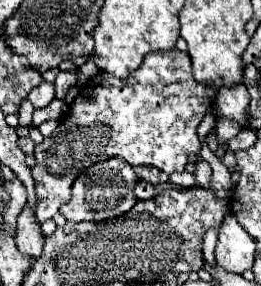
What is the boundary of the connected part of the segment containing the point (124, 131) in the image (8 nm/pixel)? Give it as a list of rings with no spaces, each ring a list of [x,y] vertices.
[[[178,49],[146,55],[140,69],[134,71],[128,79],[118,79],[110,73],[98,73],[96,77],[88,79],[88,83],[80,89],[78,97],[74,99],[72,109],[68,111],[70,117],[58,123],[52,137],[44,139],[34,147],[36,165],[32,167],[32,175],[36,181],[36,195],[38,195],[36,219],[40,223],[52,219],[62,207],[62,203],[70,201],[70,187],[76,181],[76,177],[90,165],[106,161],[110,157],[122,157],[132,167],[152,165],[164,173],[184,171],[188,157],[200,151],[196,129],[204,113],[212,109],[212,103],[214,103],[214,91],[202,87],[202,83],[194,79],[188,53],[182,53]]]

